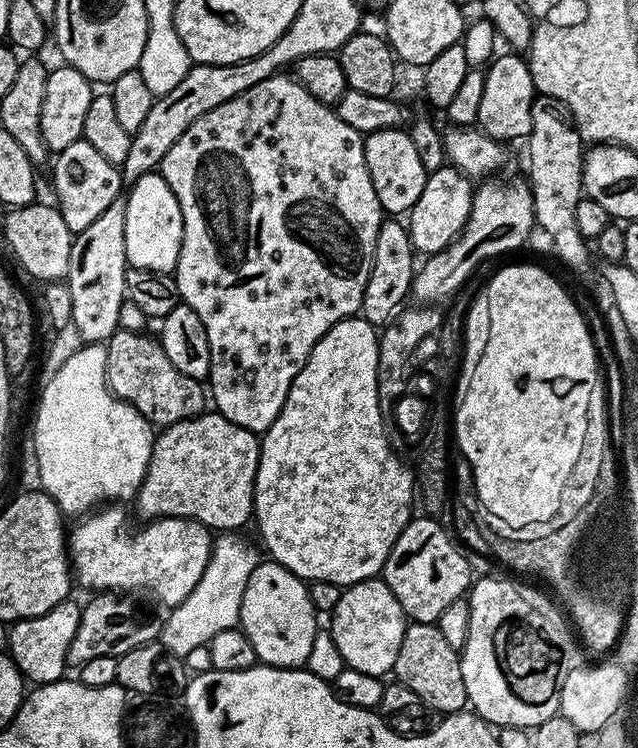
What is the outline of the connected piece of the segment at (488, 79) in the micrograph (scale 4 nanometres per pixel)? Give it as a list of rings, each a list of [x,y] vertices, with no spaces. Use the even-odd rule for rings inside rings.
[[[520,54],[510,55],[514,56],[497,55],[487,65],[482,86],[482,102],[476,115],[476,124],[480,131],[501,142],[523,141],[531,134],[531,110],[538,97],[527,59]]]

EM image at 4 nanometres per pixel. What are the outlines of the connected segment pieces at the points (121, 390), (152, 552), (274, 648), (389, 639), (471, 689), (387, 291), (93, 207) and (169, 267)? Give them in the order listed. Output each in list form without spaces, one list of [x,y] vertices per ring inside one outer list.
[[[118,330],[107,337],[106,374],[110,391],[127,404],[133,404],[143,414],[149,425],[167,426],[180,420],[190,420],[205,411],[206,392],[201,381],[182,374],[166,358],[159,339],[148,337],[144,332]]]
[[[110,504],[79,521],[79,585],[81,582],[86,590],[132,590],[153,585],[166,607],[178,606],[204,574],[212,552],[214,536],[211,529],[196,520],[172,516],[149,521],[137,535],[124,535],[125,508],[122,504]]]
[[[260,562],[246,582],[242,594],[239,627],[248,635],[260,664],[271,664],[273,668],[298,668],[307,665],[310,646],[314,646],[314,634],[318,630],[318,613],[310,602],[308,584],[299,580],[290,570],[275,562]]]
[[[373,578],[347,585],[341,591],[340,601],[331,612],[330,620],[334,646],[338,646],[338,654],[342,654],[347,667],[381,678],[392,672],[398,658],[398,646],[402,646],[406,617],[398,598],[394,598],[385,580]]]
[[[484,576],[480,580],[479,577],[479,579],[471,585],[470,591],[467,593],[466,599],[470,606],[470,630],[468,631],[468,637],[464,643],[464,647],[460,652],[462,682],[466,682],[466,694],[468,695],[468,703],[471,711],[475,712],[476,715],[479,716],[481,720],[487,722],[489,726],[495,726],[497,729],[527,728],[529,730],[535,730],[539,724],[546,722],[551,716],[555,716],[559,713],[562,682],[566,678],[566,674],[570,667],[569,661],[567,662],[568,652],[574,651],[576,644],[578,648],[578,640],[574,635],[574,629],[566,615],[565,609],[561,607],[561,605],[557,603],[557,601],[553,599],[543,587],[537,586],[532,582],[521,582],[516,578],[508,579],[512,580],[499,580],[496,576]]]
[[[400,218],[381,219],[378,238],[374,246],[374,262],[370,266],[370,278],[364,287],[362,306],[359,310],[359,315],[363,320],[383,326],[401,311],[405,303],[403,300],[409,299],[412,290],[412,277],[418,271],[418,260],[415,258],[417,259],[407,223]]]
[[[83,138],[70,142],[66,150],[55,153],[54,160],[56,165],[52,168],[52,188],[56,191],[55,203],[73,234],[86,230],[86,226],[90,226],[90,222],[94,222],[94,218],[98,218],[102,210],[110,206],[110,202],[121,199],[121,169],[102,158],[102,154],[98,154],[90,142]]]
[[[156,170],[142,174],[136,180],[131,181],[130,188],[132,188],[132,193],[129,196],[127,193],[124,200],[124,209],[126,210],[126,258],[129,265],[147,272],[175,273],[176,263],[182,250],[184,219],[182,218],[182,206],[178,206],[178,198],[174,194],[174,190],[170,190],[166,178]]]

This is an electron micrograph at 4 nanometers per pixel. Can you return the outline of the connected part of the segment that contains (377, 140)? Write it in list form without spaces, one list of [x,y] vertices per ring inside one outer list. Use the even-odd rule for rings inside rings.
[[[400,128],[367,133],[364,136],[364,153],[370,182],[374,182],[374,194],[378,194],[381,209],[388,214],[411,213],[429,178],[418,158],[418,150],[414,150],[411,135]]]

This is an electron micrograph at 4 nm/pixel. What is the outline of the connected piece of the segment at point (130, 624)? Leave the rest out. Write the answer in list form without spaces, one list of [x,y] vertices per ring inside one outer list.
[[[96,594],[92,601],[86,603],[80,610],[78,634],[74,634],[74,642],[70,642],[68,651],[69,665],[79,666],[91,662],[94,658],[125,656],[143,644],[153,643],[159,637],[161,621],[151,620],[144,612],[139,612],[132,604],[124,600],[115,600],[112,594]]]

